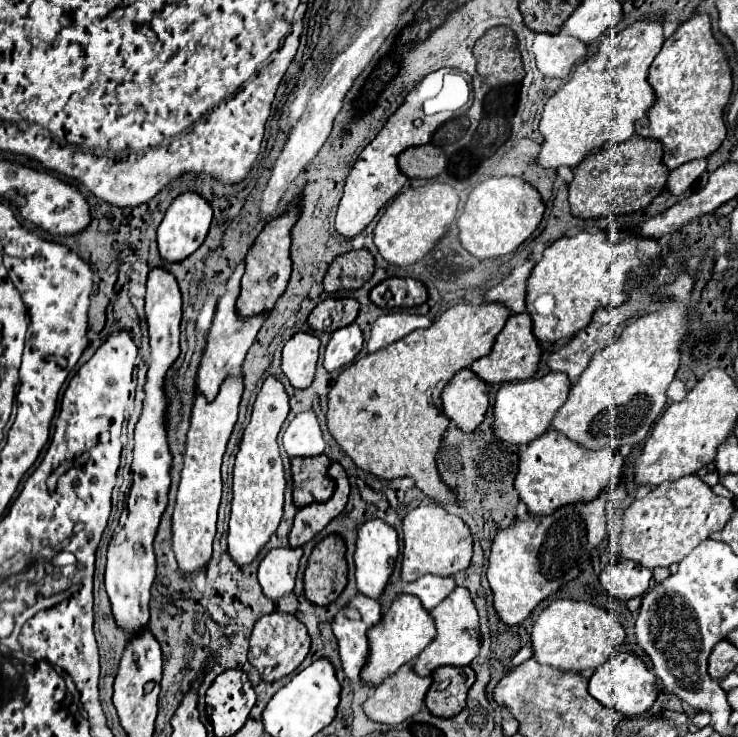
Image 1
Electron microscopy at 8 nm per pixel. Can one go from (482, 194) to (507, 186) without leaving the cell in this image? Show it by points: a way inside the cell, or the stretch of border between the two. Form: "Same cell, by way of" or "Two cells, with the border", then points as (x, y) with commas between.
Same cell, by way of (494, 187)

